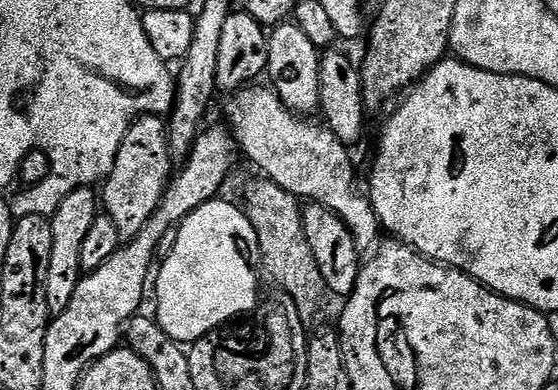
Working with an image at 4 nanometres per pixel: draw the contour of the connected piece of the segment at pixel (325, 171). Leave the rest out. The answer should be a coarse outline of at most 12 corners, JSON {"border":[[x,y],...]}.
{"border":[[270,87],[228,99],[226,123],[281,186],[324,204],[360,249],[381,240],[348,145]]}

